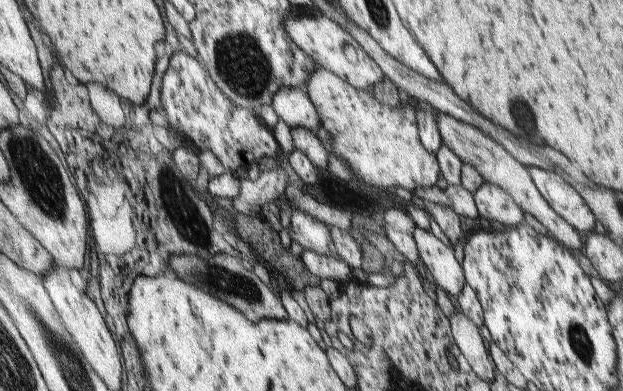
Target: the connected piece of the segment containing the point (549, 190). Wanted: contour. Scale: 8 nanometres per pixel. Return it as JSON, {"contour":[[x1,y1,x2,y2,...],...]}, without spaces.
{"contour":[[535,167,529,168,533,184,548,204,577,232,593,230,595,217,580,193,558,174]]}

